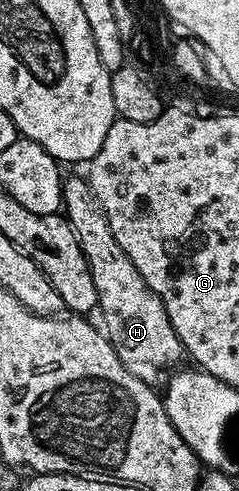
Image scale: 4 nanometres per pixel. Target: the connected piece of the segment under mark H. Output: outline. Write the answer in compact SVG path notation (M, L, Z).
M72 177L63 182L62 209L94 275L94 287L98 291L96 303L99 312L104 312L103 332L118 359L122 359L133 375L149 383L155 382L156 365L176 365L180 357L185 356L184 346L168 318L162 299L148 286L146 279L142 279L138 267L130 263L130 255L118 247L118 239L114 239L114 231L110 231L110 223L101 213L91 184L85 178L83 181L80 177Z

